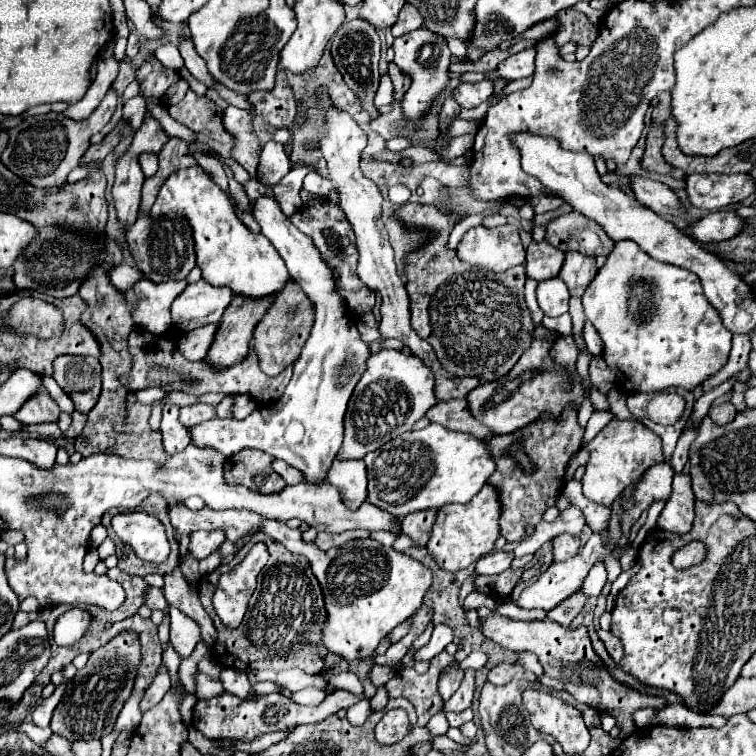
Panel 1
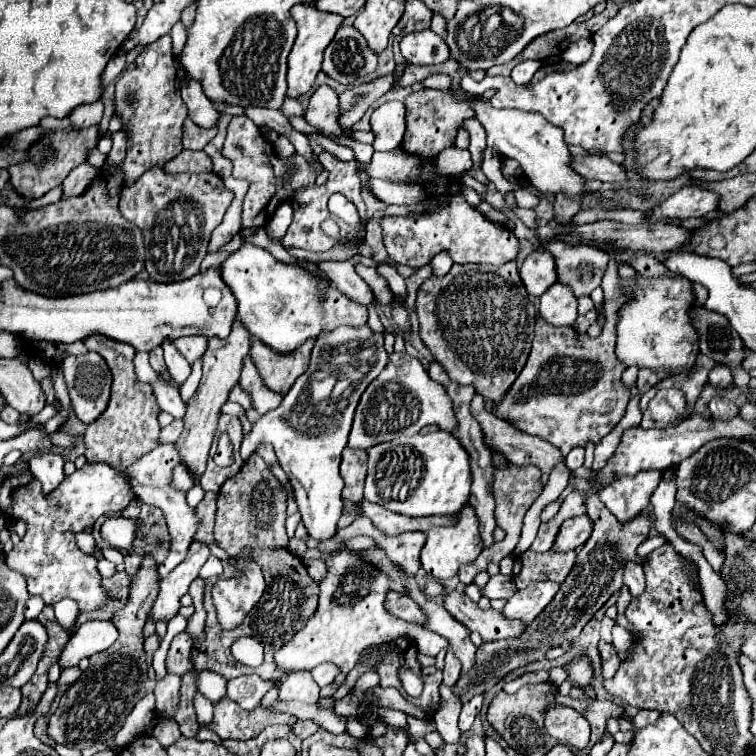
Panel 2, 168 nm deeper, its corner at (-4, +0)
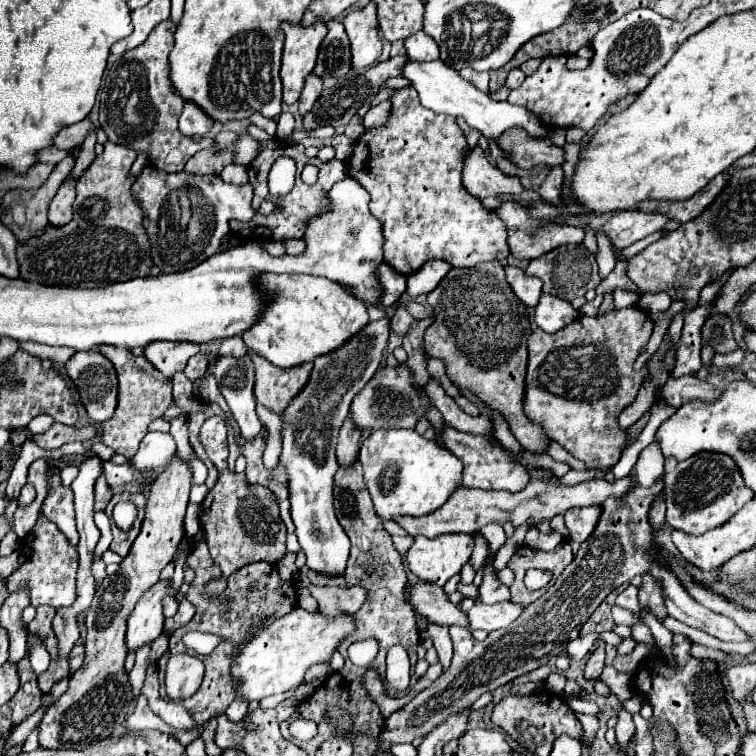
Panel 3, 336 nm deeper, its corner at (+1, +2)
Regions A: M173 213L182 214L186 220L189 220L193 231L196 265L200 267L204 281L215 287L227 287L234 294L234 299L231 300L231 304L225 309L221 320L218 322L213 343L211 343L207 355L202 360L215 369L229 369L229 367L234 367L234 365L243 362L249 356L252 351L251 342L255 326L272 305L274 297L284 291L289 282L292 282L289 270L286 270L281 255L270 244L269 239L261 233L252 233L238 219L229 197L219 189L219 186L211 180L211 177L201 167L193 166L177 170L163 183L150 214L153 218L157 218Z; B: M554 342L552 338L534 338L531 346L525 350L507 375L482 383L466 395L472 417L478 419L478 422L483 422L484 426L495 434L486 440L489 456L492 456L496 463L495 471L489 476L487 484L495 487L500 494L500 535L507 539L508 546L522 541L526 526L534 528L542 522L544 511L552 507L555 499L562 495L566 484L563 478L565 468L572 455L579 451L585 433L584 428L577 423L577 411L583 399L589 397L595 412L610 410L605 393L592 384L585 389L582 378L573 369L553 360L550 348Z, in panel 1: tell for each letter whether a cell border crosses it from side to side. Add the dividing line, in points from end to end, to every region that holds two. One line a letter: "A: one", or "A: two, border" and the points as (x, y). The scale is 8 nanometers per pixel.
A: two, border (234, 295), (240, 294), (248, 298), (273, 297)
B: two, border (576, 412), (568, 406), (558, 418), (544, 417), (513, 432), (495, 435)

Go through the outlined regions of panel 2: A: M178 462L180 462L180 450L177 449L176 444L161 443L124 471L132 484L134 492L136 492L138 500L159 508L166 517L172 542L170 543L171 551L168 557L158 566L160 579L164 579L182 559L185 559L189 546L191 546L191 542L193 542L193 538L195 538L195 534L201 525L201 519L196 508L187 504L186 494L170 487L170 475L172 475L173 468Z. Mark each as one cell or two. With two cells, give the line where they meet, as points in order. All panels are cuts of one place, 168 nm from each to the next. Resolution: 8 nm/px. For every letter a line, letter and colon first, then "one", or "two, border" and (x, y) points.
A: one

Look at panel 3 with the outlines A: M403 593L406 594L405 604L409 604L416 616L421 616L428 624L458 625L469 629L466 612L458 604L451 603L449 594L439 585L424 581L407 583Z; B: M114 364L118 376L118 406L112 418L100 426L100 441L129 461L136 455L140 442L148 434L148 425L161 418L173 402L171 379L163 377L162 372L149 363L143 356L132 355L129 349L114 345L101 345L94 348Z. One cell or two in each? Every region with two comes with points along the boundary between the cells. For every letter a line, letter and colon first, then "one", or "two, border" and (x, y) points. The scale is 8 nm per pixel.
A: one
B: one

